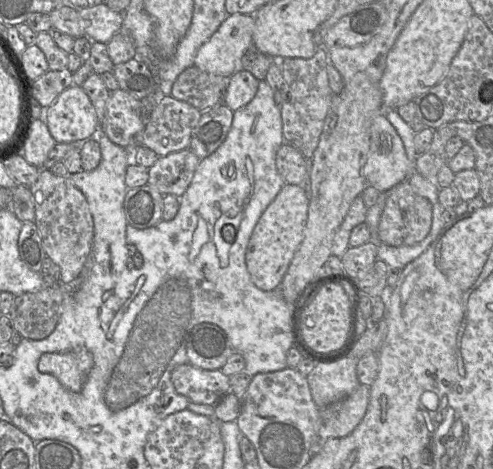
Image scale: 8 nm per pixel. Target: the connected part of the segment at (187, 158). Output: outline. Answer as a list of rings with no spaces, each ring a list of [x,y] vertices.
[[[189,148],[159,157],[148,170],[148,184],[164,195],[181,197],[190,185],[200,161]]]

